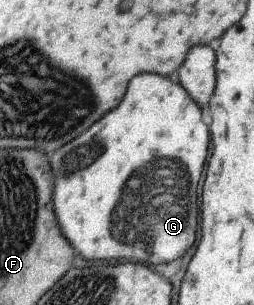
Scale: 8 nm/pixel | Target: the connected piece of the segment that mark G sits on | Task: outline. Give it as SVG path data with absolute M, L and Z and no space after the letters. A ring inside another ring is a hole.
M136 74L134 82L130 82L130 90L126 90L126 102L118 106L118 110L110 110L106 118L100 118L86 130L86 134L80 134L74 138L74 142L66 144L62 150L58 150L52 158L54 176L56 176L56 198L54 198L55 211L59 218L63 233L69 238L70 244L78 254L86 260L132 260L132 262L144 262L144 264L164 264L170 260L176 260L186 252L196 234L196 216L198 216L198 204L196 204L196 186L200 180L200 172L206 160L210 134L206 124L200 118L200 108L194 104L194 100L187 95L178 80L158 76L158 74Z

